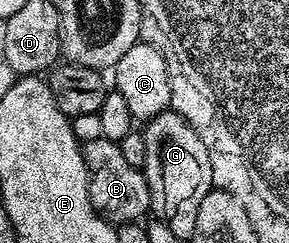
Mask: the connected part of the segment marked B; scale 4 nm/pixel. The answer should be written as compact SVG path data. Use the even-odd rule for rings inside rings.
M106 137L82 142L83 158L89 174L87 186L91 206L99 212L100 217L118 227L138 222L148 216L152 208L149 183L143 177L143 170L133 167L121 155L118 144ZM143 217L143 218L139 218Z

